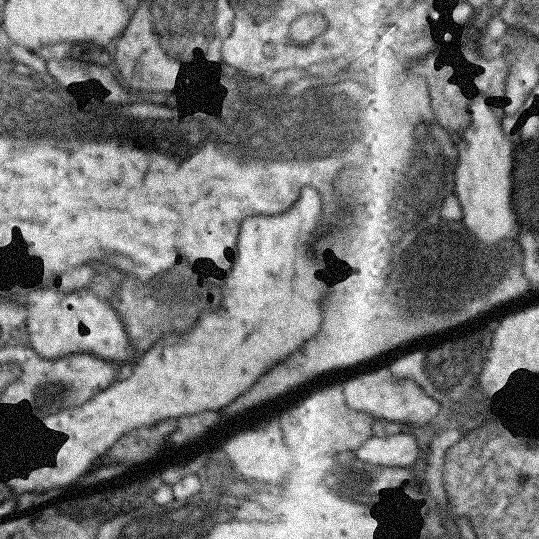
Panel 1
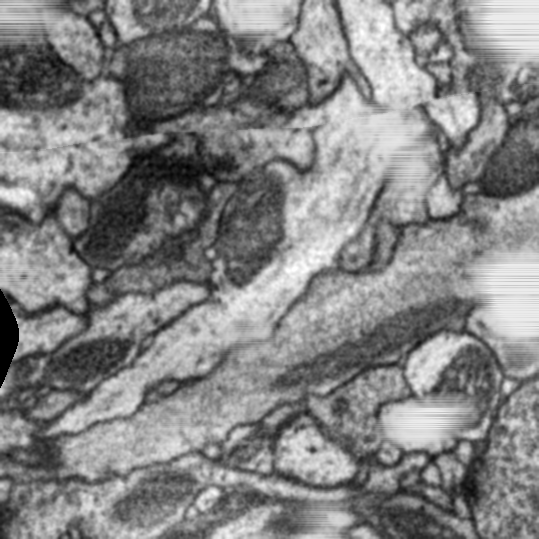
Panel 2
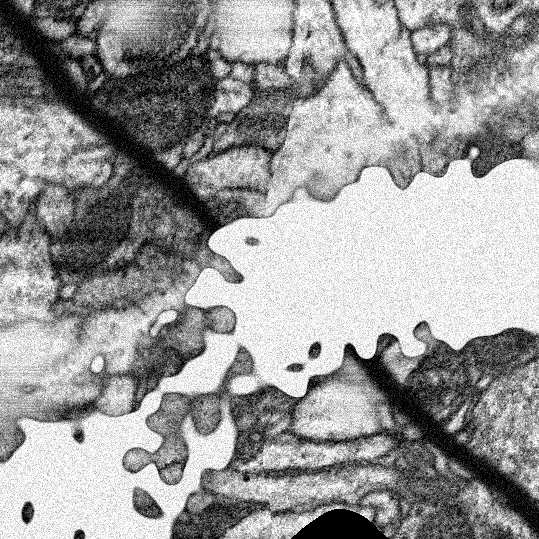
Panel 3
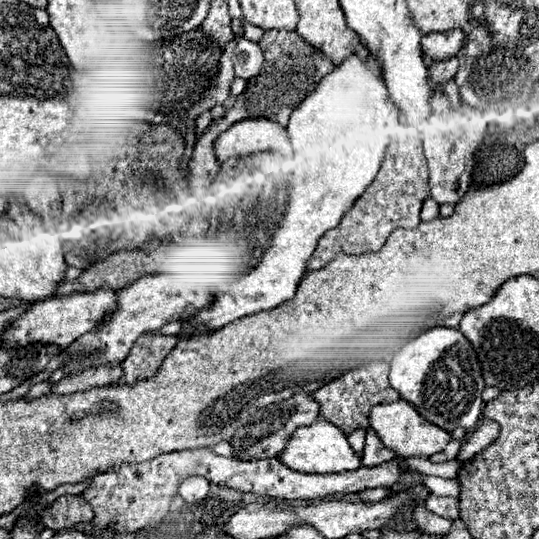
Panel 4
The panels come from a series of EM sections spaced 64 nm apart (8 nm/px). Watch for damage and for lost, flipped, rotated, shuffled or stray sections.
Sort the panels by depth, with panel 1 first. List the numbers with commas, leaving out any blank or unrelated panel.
1, 2, 3, 4

